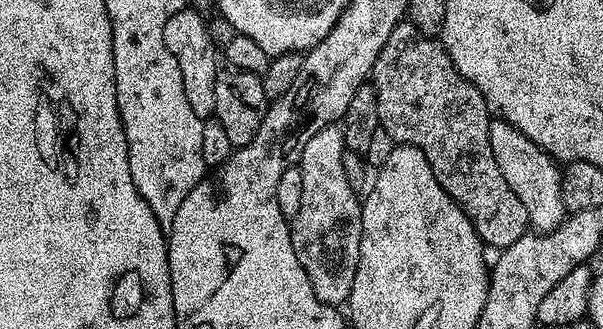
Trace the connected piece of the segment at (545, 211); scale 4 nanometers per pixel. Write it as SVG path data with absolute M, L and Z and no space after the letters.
M492 119L489 126L489 146L493 146L493 158L497 158L497 170L509 182L509 190L521 198L521 206L525 206L530 227L537 232L551 232L559 227L565 219L563 207L563 173L555 157L538 148L520 128L515 128L508 120Z

